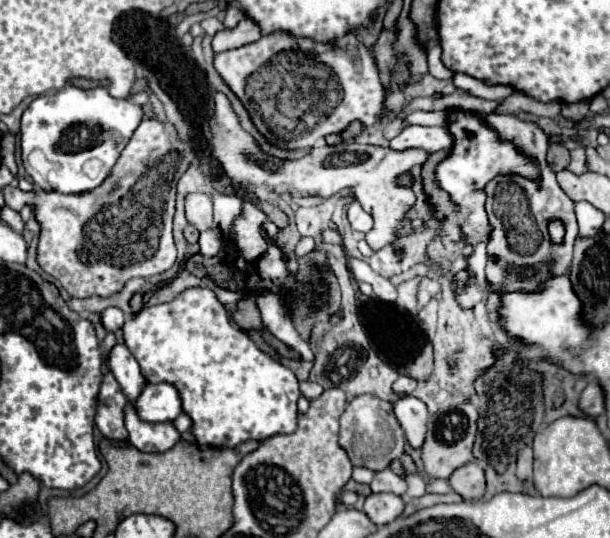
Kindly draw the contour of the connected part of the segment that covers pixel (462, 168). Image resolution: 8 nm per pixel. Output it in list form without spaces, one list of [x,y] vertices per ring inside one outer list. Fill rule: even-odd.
[[[449,109],[447,125],[453,137],[453,147],[451,147],[451,153],[437,165],[435,181],[439,189],[449,193],[455,205],[469,209],[469,215],[461,225],[461,233],[463,233],[463,245],[471,247],[481,241],[483,243],[489,241],[489,235],[493,231],[485,211],[487,193],[483,191],[483,185],[487,185],[491,179],[499,175],[521,175],[525,179],[537,181],[541,177],[541,167],[537,161],[527,157],[519,147],[515,147],[515,143],[501,139],[499,133],[491,129],[475,111]]]

